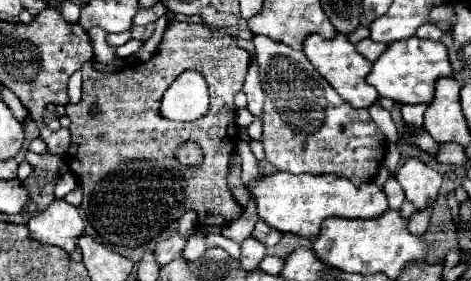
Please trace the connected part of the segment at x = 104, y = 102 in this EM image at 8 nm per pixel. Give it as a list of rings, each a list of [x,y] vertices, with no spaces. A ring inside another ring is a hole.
[[[173,20],[173,22],[167,26],[167,30],[165,30],[165,36],[163,36],[163,42],[161,42],[159,52],[153,54],[147,62],[139,62],[139,64],[133,64],[133,66],[125,66],[125,68],[113,70],[113,72],[97,70],[97,68],[93,66],[93,60],[89,60],[89,62],[85,62],[85,64],[81,66],[81,72],[83,72],[83,98],[81,98],[79,104],[69,104],[69,106],[67,106],[67,116],[69,116],[69,120],[71,120],[71,126],[69,126],[69,132],[71,132],[71,148],[69,148],[67,156],[65,156],[65,160],[67,160],[67,164],[69,164],[69,170],[77,176],[79,186],[81,186],[81,190],[83,190],[81,208],[83,208],[83,212],[87,214],[87,220],[91,222],[91,226],[97,230],[97,234],[99,234],[105,242],[115,244],[115,246],[125,246],[125,248],[139,248],[139,246],[153,244],[159,236],[163,236],[163,234],[169,230],[169,224],[177,222],[187,210],[195,210],[195,212],[197,212],[197,222],[199,222],[201,226],[209,226],[209,224],[225,226],[225,224],[237,220],[237,218],[243,214],[243,208],[241,208],[241,206],[235,202],[235,198],[231,196],[225,178],[227,178],[229,154],[235,150],[235,142],[237,142],[237,126],[235,126],[235,104],[233,104],[233,96],[243,88],[245,68],[247,68],[247,64],[249,64],[249,58],[251,58],[249,52],[243,50],[243,48],[239,48],[237,42],[235,42],[235,38],[229,36],[229,34],[225,34],[225,32],[215,32],[215,30],[211,30],[211,28],[205,26],[205,24],[191,24],[191,22],[175,22],[175,20]],[[205,50],[213,50],[213,52],[217,54],[217,58],[213,60],[213,62],[215,62],[213,66],[211,66],[209,62],[205,62],[205,60],[207,60],[207,58],[205,58]],[[185,70],[201,70],[201,72],[203,72],[203,76],[205,76],[205,80],[207,80],[207,86],[209,86],[209,96],[211,96],[209,112],[207,112],[203,118],[193,120],[193,122],[171,122],[171,120],[163,118],[161,112],[159,112],[161,98],[163,98],[165,90],[171,86],[171,82],[173,82],[179,74],[183,74]],[[91,104],[97,104],[97,106],[99,106],[101,112],[99,112],[97,116],[91,116],[91,114],[89,114]],[[187,142],[195,142],[195,144],[201,146],[201,150],[203,150],[203,162],[201,162],[199,166],[189,168],[189,166],[181,166],[181,164],[179,164],[179,160],[177,160],[177,156],[175,156],[175,154],[177,154],[177,148],[183,146],[183,144],[187,144]]]

